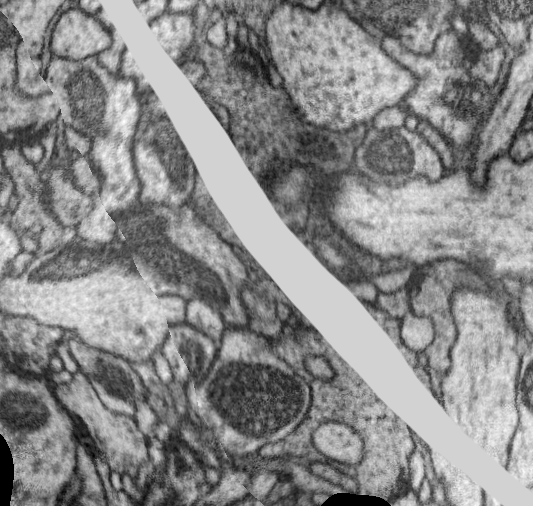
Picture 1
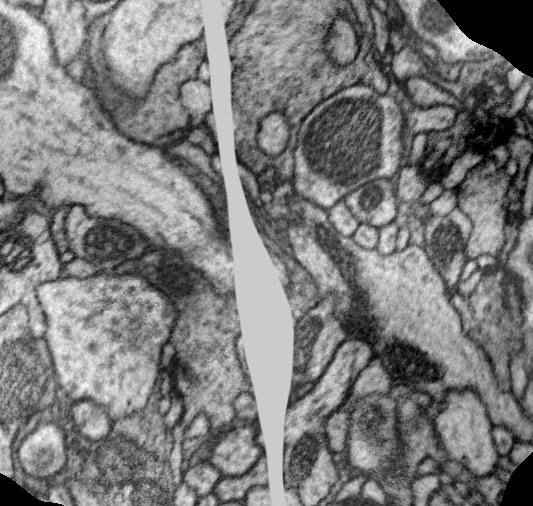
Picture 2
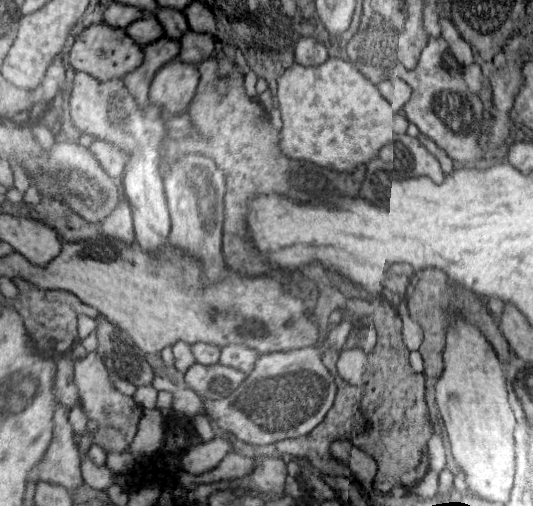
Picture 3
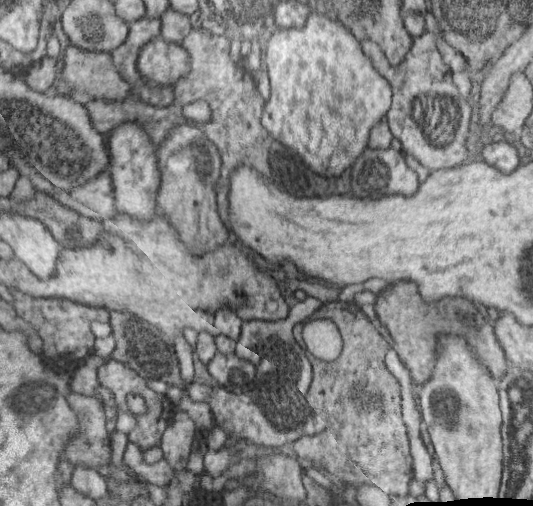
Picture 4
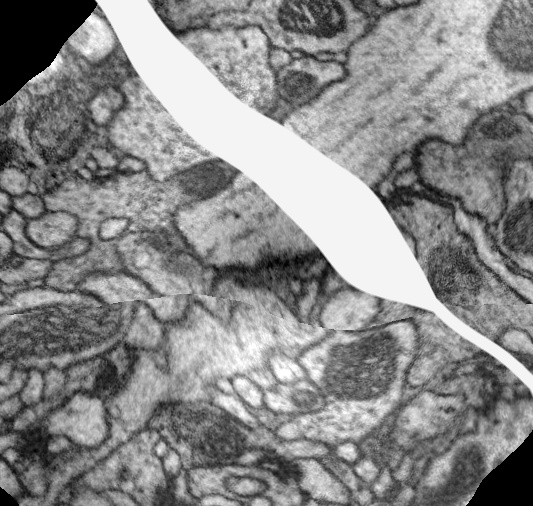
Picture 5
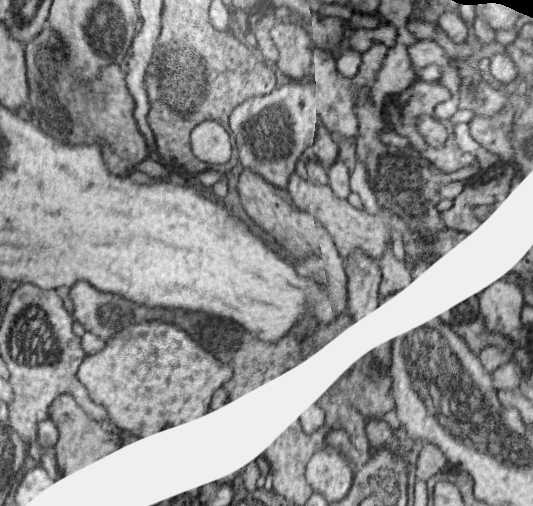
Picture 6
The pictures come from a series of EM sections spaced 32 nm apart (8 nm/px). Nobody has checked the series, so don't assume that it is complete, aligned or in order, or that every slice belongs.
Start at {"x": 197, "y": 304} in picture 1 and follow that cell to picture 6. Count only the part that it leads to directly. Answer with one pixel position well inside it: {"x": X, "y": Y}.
{"x": 300, "y": 192}

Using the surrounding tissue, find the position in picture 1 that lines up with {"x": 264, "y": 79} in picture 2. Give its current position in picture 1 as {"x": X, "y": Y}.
{"x": 363, "y": 393}

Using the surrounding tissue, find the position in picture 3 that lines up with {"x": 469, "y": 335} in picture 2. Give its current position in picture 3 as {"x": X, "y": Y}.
{"x": 67, "y": 291}

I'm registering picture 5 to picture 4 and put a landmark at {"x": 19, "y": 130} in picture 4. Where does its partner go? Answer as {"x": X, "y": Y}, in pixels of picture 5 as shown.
{"x": 47, "y": 338}

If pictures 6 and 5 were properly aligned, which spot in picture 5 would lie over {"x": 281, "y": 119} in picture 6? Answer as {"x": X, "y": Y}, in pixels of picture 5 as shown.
{"x": 367, "y": 386}

